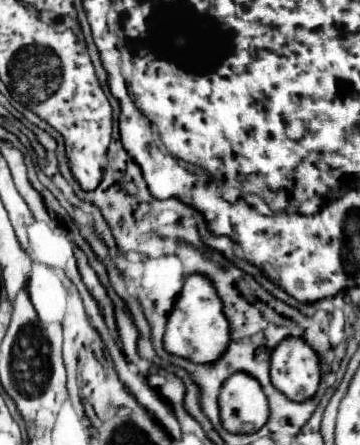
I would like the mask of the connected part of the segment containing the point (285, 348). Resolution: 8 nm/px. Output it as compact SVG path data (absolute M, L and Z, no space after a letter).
M288 338L276 346L270 362L272 384L294 402L310 400L320 384L316 352L304 340Z

